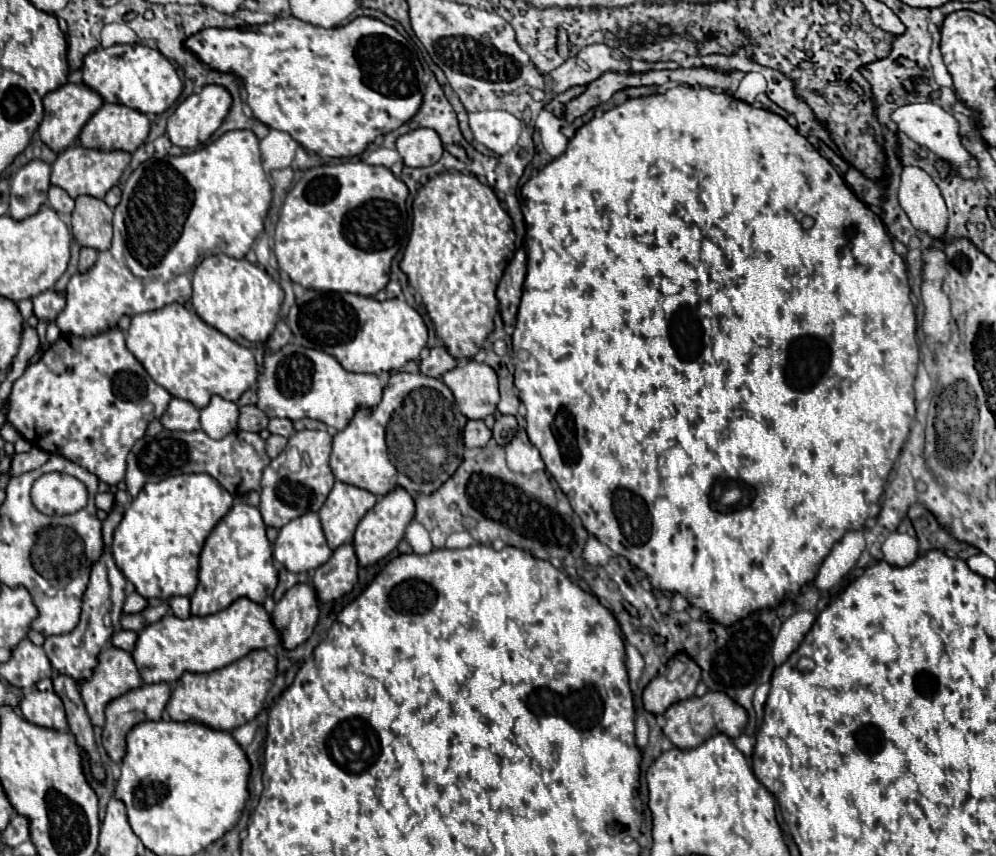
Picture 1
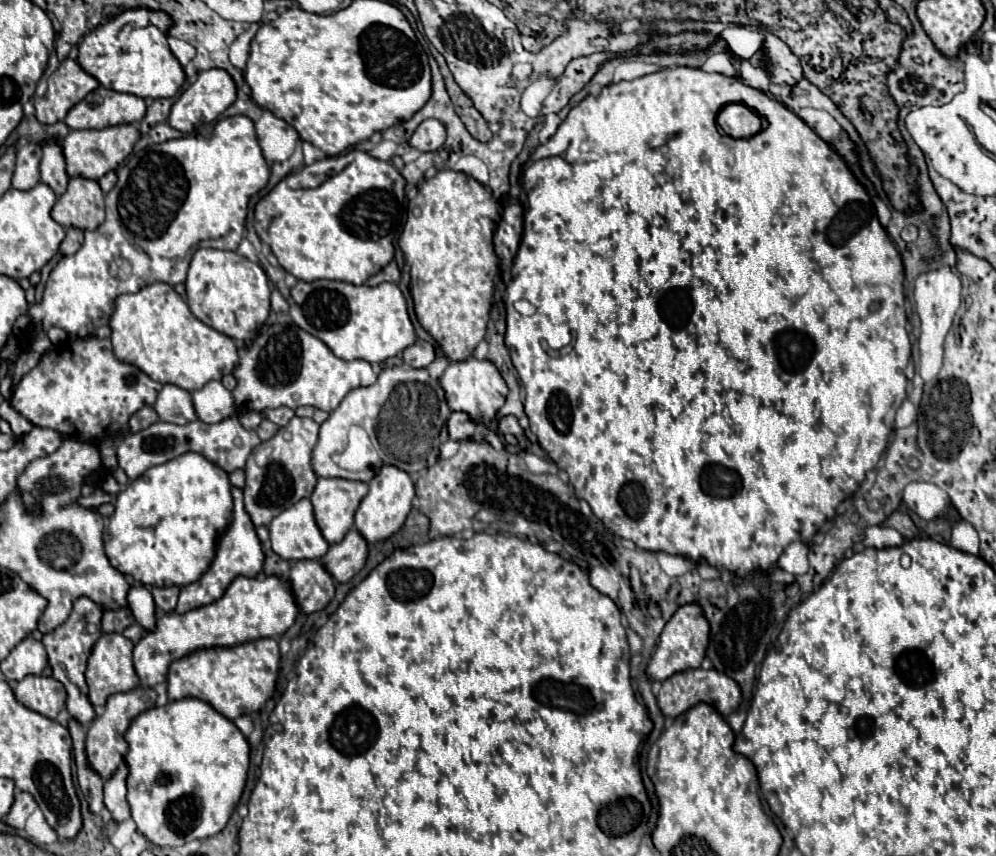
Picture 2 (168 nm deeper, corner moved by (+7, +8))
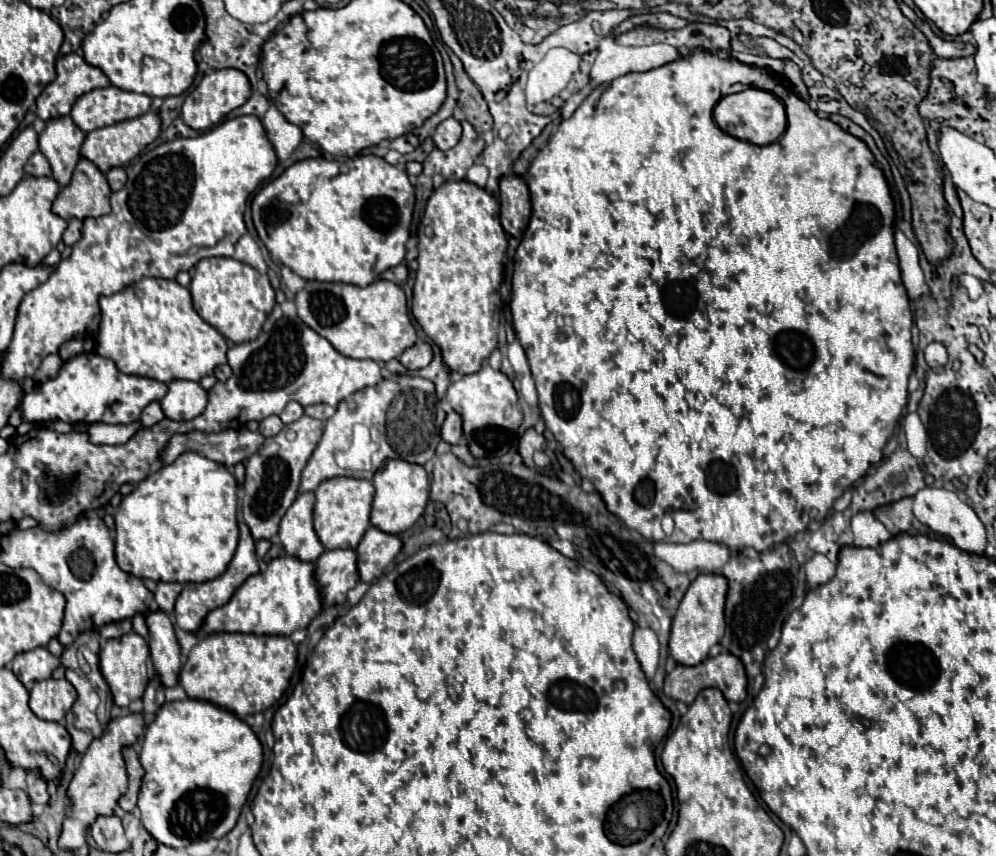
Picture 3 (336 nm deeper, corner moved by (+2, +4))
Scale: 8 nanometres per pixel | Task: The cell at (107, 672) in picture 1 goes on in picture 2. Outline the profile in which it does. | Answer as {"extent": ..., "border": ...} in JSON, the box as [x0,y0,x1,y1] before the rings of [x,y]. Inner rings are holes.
{"extent":[85,633,139,707],"border":[[[103,633],[89,657],[87,663],[87,671],[85,671],[85,679],[87,679],[87,687],[89,687],[89,701],[93,707],[103,707],[107,697],[119,691],[129,691],[135,689],[139,685],[139,677],[133,669],[133,643],[129,639],[125,639],[121,633]]]}

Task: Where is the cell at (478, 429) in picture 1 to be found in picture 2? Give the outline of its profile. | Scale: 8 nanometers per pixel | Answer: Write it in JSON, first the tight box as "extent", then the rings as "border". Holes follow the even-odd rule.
{"extent":[447,413,477,441],"border":[[[451,413],[447,425],[449,425],[449,437],[455,441],[473,437],[475,427],[477,427],[477,423],[471,421],[471,417],[467,417],[467,413]]]}

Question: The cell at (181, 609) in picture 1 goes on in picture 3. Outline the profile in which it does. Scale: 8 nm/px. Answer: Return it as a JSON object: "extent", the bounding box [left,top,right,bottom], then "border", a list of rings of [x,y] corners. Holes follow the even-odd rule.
{"extent":[154,581,182,611],"border":[[[160,581],[156,591],[154,591],[154,597],[156,597],[156,603],[160,609],[164,611],[174,611],[174,603],[176,603],[176,597],[180,595],[182,591],[182,585],[180,583],[164,583]]]}

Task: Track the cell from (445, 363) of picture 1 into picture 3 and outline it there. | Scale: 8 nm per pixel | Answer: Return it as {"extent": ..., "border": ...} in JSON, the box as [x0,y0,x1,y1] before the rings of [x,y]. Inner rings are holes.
{"extent":[400,341,432,371],"border":[[[418,341],[416,345],[412,345],[410,349],[406,349],[402,355],[400,355],[400,363],[410,369],[410,371],[416,371],[416,369],[422,369],[426,367],[428,363],[432,361],[432,349],[428,343],[424,341]]]}

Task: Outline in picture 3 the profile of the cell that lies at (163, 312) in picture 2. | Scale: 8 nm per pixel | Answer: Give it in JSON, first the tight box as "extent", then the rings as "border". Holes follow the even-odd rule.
{"extent":[96,277,226,383],"border":[[[142,277],[140,281],[124,287],[114,295],[100,295],[100,329],[96,339],[96,353],[108,357],[126,375],[142,375],[170,383],[174,379],[200,381],[204,375],[212,375],[216,365],[226,363],[226,339],[208,325],[192,307],[190,291],[170,279]]]}

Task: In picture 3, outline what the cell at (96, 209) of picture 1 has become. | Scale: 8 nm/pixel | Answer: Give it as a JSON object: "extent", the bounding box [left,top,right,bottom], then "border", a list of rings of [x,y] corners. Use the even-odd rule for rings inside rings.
{"extent":[52,159,110,219],"border":[[[80,159],[72,181],[62,187],[52,203],[52,211],[62,219],[102,217],[110,213],[110,185],[106,175],[88,159]]]}

